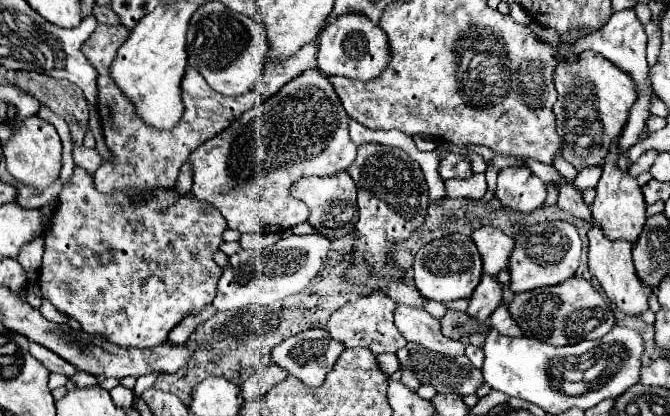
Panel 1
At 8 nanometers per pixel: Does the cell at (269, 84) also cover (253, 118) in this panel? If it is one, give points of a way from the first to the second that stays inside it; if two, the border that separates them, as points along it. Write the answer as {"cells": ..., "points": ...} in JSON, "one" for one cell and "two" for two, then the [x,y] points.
{"cells":"two","points":[[228,128],[242,113],[245,113],[248,109],[256,108],[266,99],[271,99],[272,95],[275,95],[288,81],[296,77]]}

